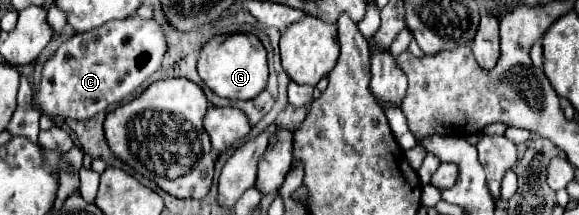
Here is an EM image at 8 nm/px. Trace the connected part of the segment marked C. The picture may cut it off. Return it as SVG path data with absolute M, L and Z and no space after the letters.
M130 16L106 22L88 32L74 34L42 66L42 80L32 96L32 108L60 118L92 118L112 104L120 104L150 74L154 74L166 54L166 40L154 20Z

